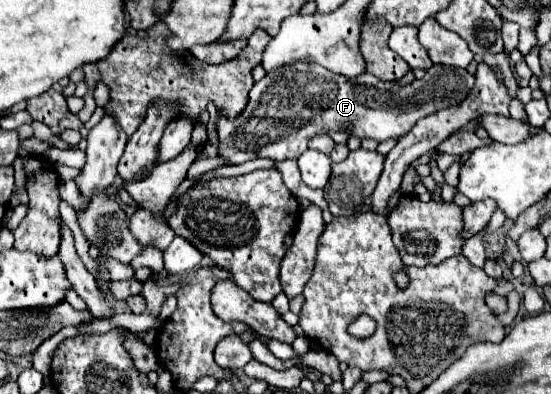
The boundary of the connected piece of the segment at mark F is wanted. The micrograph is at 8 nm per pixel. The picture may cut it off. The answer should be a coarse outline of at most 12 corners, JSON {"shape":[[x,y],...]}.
{"shape":[[290,63],[218,121],[220,159],[298,159],[314,135],[378,143],[462,103],[474,75],[398,85]]}

